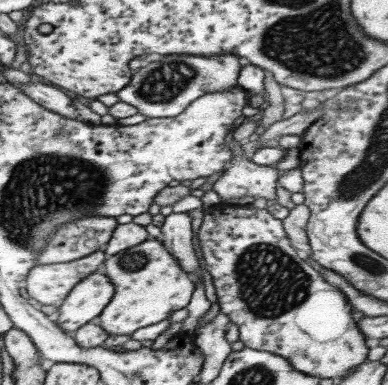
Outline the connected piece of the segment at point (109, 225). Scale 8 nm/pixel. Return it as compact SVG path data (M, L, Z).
M83 216L83 218L77 219L76 222L57 228L57 232L49 238L49 242L41 250L41 254L37 254L37 264L71 262L78 258L89 256L89 254L93 254L97 250L102 250L109 242L111 236L113 236L113 230L118 225L116 219L109 216Z

